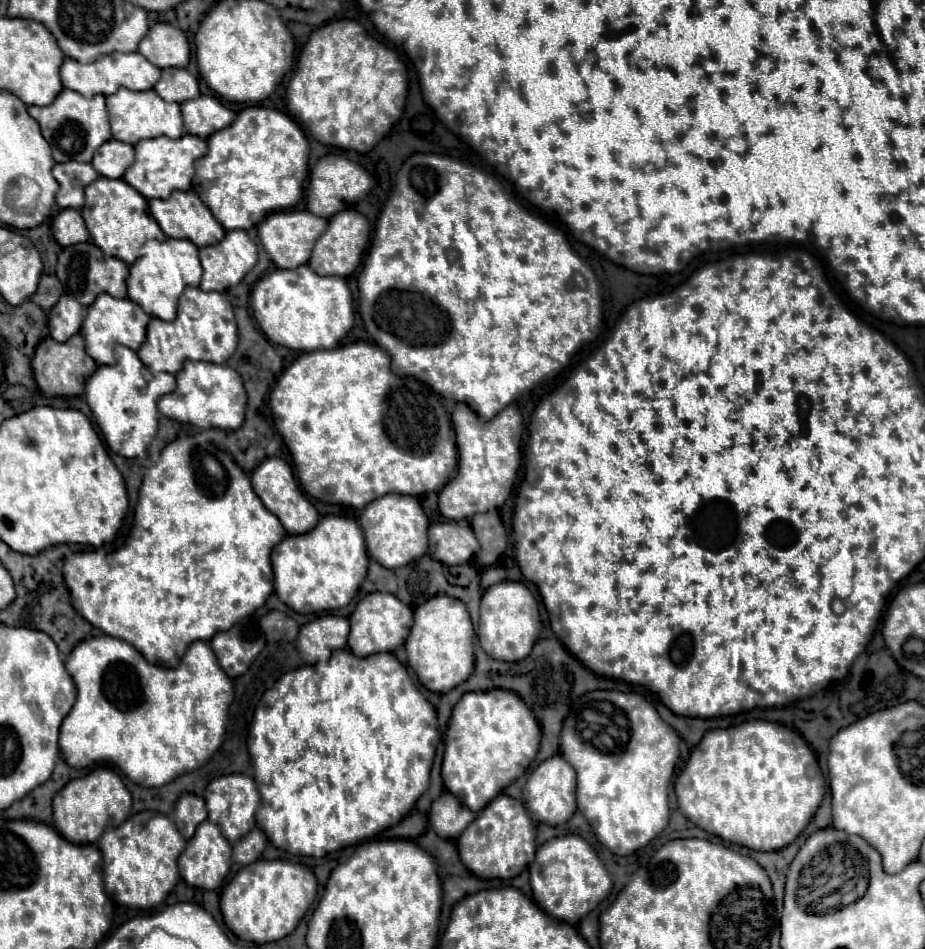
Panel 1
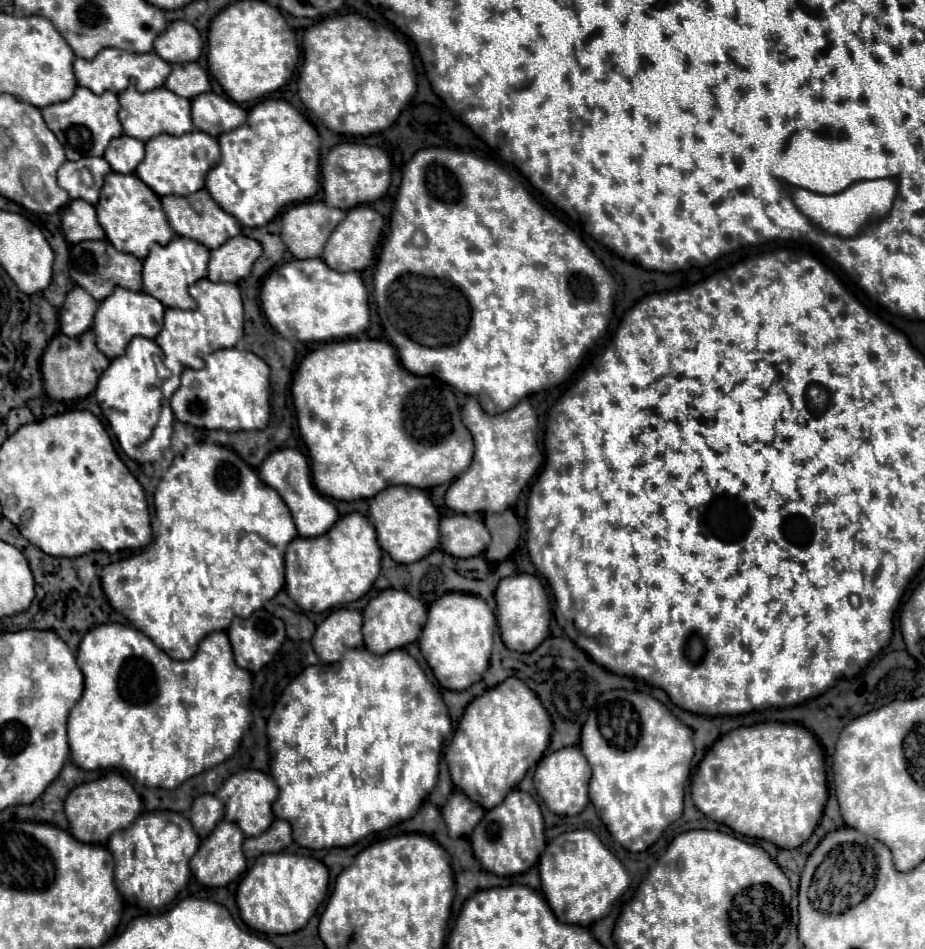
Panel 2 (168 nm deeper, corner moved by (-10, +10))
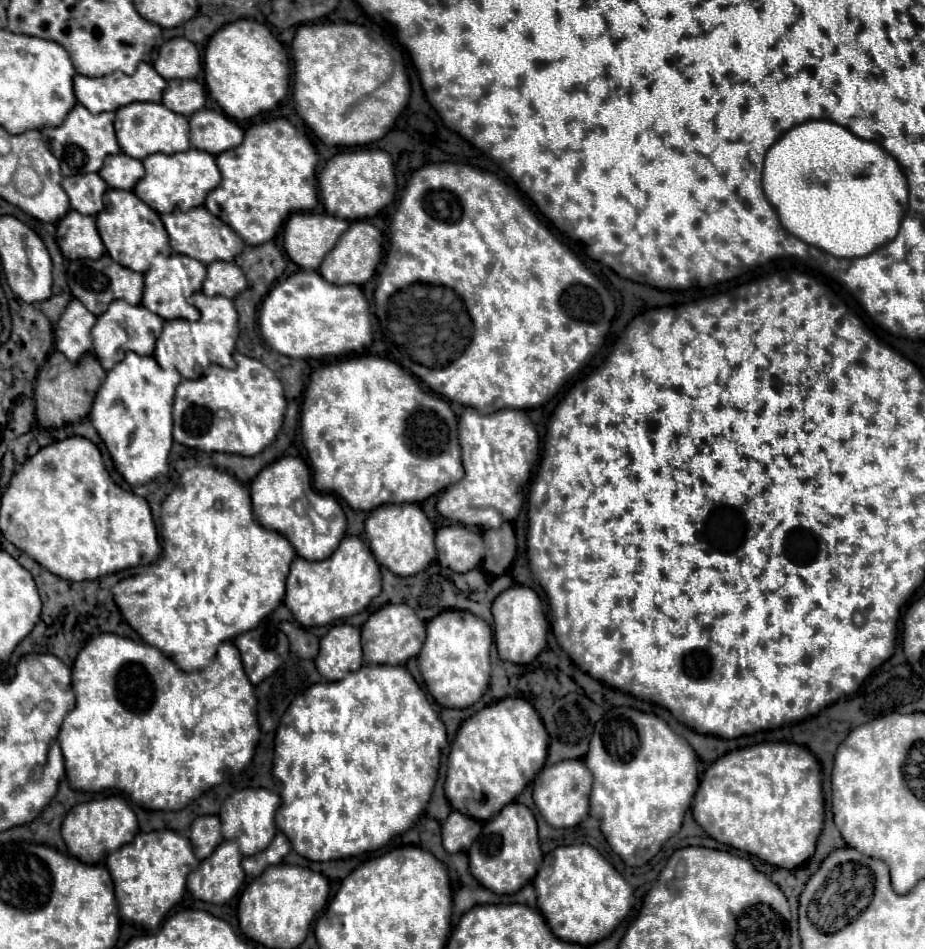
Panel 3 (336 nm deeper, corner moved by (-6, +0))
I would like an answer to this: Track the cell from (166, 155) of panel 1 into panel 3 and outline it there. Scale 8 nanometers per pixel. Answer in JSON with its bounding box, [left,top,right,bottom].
[135,149,221,213]

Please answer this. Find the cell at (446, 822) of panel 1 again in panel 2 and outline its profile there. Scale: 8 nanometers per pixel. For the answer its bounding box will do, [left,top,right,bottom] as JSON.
[443,791,485,837]

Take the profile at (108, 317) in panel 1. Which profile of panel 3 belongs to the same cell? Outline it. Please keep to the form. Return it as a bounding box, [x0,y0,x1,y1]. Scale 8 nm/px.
[93,299,163,371]

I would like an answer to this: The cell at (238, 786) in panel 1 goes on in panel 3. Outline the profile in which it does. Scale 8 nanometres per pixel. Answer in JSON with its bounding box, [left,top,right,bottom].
[219,787,281,855]

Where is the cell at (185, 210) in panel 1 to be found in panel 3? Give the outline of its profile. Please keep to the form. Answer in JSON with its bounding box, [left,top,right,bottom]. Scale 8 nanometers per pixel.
[161,207,245,265]

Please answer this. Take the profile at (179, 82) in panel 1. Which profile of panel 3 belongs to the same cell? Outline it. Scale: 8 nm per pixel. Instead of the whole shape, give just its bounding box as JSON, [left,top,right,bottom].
[163,79,205,115]

